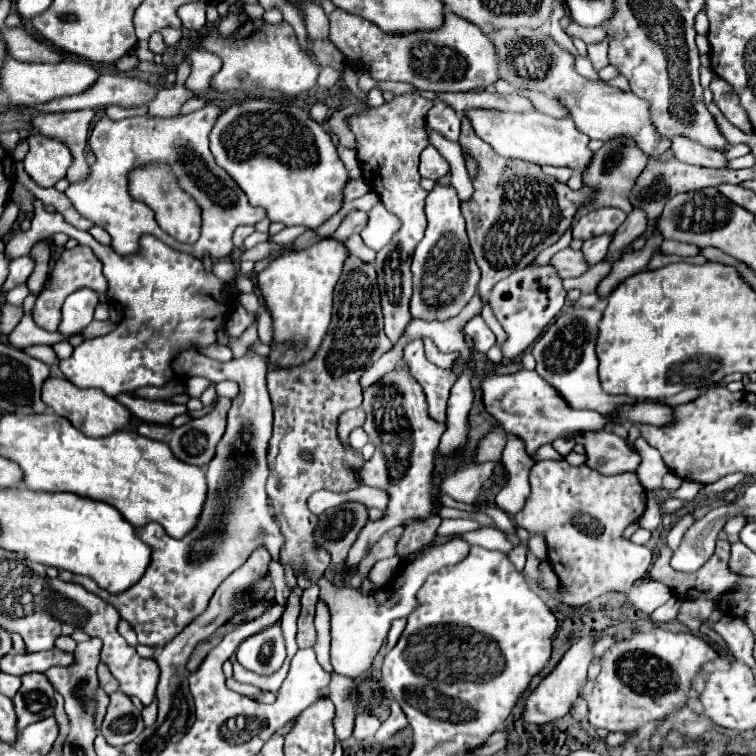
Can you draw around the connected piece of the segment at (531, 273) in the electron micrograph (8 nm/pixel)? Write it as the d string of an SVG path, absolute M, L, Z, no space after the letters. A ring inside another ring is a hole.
M526 266L524 270L518 270L516 274L510 274L508 278L500 280L492 292L488 294L490 308L498 322L502 324L506 332L506 342L500 346L504 358L518 358L530 344L538 340L538 336L544 332L544 328L556 318L556 314L562 310L566 302L566 290L562 286L562 280L556 278L556 270L552 266Z

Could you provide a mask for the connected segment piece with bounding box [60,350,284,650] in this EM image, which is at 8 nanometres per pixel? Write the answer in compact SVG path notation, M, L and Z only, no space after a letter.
M182 350L174 356L172 370L182 378L228 378L240 386L240 394L232 400L232 408L228 412L226 434L222 436L216 448L216 456L206 470L208 500L204 504L198 526L178 542L170 538L162 528L158 528L158 524L138 528L138 536L152 548L152 562L142 580L122 594L100 590L100 586L96 586L96 582L86 576L64 570L60 572L60 580L80 584L88 592L112 604L122 620L126 620L136 630L138 644L146 644L156 650L160 650L196 616L200 616L200 612L206 610L216 588L248 560L256 546L266 546L272 554L272 560L280 560L280 550L284 546L284 536L278 522L270 514L270 502L266 494L266 450L272 434L272 404L264 386L268 372L266 358L248 352L238 360L216 362L196 350Z

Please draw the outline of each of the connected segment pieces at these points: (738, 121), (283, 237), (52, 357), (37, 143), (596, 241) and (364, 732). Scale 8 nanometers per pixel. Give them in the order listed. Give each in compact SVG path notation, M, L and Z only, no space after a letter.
M714 76L710 82L710 90L714 94L714 102L718 104L718 108L722 110L722 114L734 124L738 126L744 134L752 134L752 124L748 120L746 110L740 106L740 98L736 96L736 92L732 90L732 86L728 82L724 82L720 76Z
M292 226L292 228L284 228L284 230L280 230L278 234L270 236L268 240L270 240L270 242L278 242L278 244L290 244L290 242L294 242L302 232L306 232L306 228Z
M36 344L36 346L30 346L30 348L22 350L22 352L26 352L28 356L34 356L34 358L46 362L46 364L52 364L52 362L58 360L56 354L54 354L54 350L52 350L50 346L40 346L40 344Z
M30 134L26 142L30 150L24 158L24 170L34 184L48 188L66 176L66 170L74 158L64 142L44 134Z
M602 234L600 238L590 238L582 244L582 254L588 266L598 264L600 260L604 260L606 252L608 252L608 242L610 242L610 234Z
M358 714L356 720L354 720L352 736L356 740L370 740L376 734L378 728L380 728L380 720L376 716L372 716L372 714Z

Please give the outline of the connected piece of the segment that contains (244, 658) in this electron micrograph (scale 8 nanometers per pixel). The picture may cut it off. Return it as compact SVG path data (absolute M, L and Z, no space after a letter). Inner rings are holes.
M280 624L268 626L266 630L250 636L236 652L236 660L256 674L276 672L286 658L286 644Z

